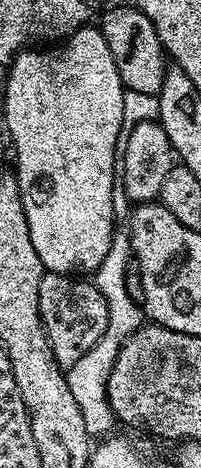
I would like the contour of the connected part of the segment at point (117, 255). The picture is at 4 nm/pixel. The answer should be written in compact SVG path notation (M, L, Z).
M120 230L112 237L112 245L102 262L102 266L94 274L96 288L106 300L108 307L108 321L106 330L98 342L72 368L67 369L66 379L70 386L70 394L74 394L74 402L78 402L78 411L82 413L82 423L86 426L89 437L104 438L117 427L118 421L108 401L108 379L110 370L114 370L114 362L122 350L122 346L145 323L146 317L141 305L132 297L128 289L128 264L133 263L132 241L128 238L127 231Z

